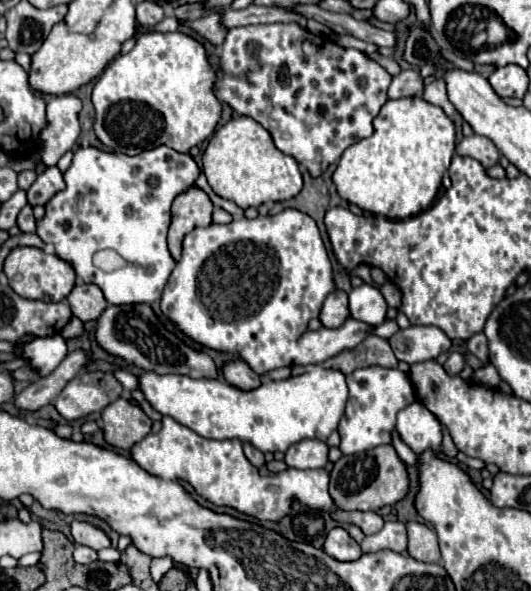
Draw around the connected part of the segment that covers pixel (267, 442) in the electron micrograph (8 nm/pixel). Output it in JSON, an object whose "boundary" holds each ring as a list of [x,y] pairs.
{"boundary":[[[313,369],[283,381],[261,383],[249,391],[221,377],[191,379],[183,375],[143,373],[139,381],[139,389],[161,415],[173,417],[201,437],[249,441],[263,453],[287,451],[301,439],[327,441],[337,429],[347,405],[347,383],[339,369]]]}

